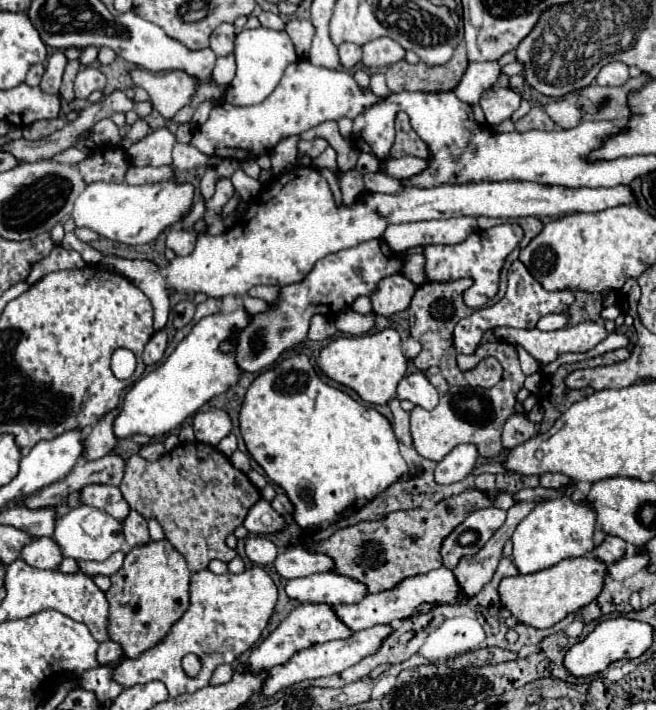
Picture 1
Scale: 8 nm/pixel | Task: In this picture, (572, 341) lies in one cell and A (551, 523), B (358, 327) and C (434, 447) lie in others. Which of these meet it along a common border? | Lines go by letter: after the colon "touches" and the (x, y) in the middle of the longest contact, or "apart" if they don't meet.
A: apart
B: apart
C: touches (506, 342)

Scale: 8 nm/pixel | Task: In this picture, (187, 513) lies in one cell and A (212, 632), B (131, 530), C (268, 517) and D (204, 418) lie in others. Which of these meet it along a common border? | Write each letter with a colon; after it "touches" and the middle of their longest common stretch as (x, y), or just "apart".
A: touches (200, 570)
B: touches (140, 514)
C: touches (250, 509)
D: touches (206, 443)

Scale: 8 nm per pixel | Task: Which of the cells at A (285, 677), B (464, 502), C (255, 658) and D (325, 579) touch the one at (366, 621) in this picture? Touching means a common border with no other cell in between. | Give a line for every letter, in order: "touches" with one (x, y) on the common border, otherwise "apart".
A: touches (372, 626)
B: touches (404, 579)
C: touches (340, 620)
D: touches (349, 603)

